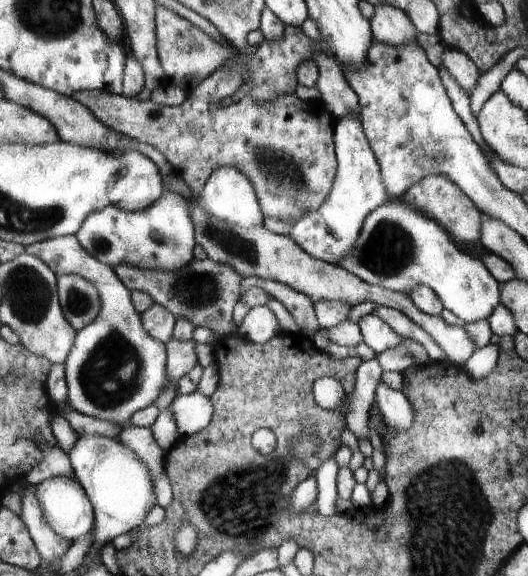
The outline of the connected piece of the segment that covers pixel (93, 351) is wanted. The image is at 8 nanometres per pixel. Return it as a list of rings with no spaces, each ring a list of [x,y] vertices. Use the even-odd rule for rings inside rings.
[[[75,234],[50,238],[43,242],[28,246],[30,254],[41,257],[57,274],[62,277],[70,272],[87,278],[99,292],[102,302],[99,315],[86,328],[78,330],[75,335],[75,343],[72,353],[67,361],[67,378],[69,381],[69,401],[72,409],[78,413],[86,414],[101,420],[112,422],[120,427],[131,425],[131,419],[136,412],[155,404],[169,383],[167,374],[166,345],[154,339],[144,329],[141,314],[136,311],[131,300],[130,290],[123,284],[120,277],[111,266],[98,261],[80,245]]]

